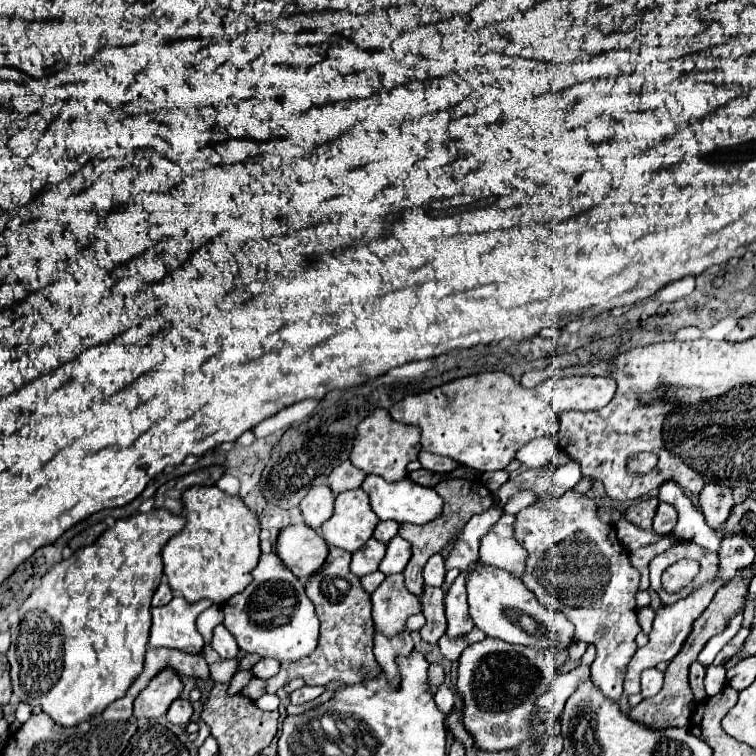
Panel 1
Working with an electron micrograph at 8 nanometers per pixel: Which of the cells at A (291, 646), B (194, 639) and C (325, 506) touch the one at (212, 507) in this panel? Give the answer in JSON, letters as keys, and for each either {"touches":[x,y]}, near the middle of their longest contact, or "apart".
{"A":{"touches":[248,585]},"B":{"touches":[193,601]},"C":"apart"}

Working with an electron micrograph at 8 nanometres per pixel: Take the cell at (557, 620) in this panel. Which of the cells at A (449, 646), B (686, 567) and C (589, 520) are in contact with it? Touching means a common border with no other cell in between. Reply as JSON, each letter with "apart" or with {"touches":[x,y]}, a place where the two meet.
{"A":{"touches":[480,629]},"B":"apart","C":{"touches":[549,608]}}

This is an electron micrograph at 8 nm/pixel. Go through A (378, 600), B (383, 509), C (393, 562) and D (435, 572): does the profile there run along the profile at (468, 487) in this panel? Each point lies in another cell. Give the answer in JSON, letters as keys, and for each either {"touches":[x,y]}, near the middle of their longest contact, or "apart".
{"A":{"touches":[407,588]},"B":{"touches":[433,518]},"C":{"touches":[411,549]},"D":{"touches":[424,567]}}

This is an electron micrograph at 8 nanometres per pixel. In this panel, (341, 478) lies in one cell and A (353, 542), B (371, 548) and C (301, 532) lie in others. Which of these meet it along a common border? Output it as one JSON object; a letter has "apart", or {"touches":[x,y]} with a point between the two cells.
{"A":{"touches":[347,490]},"B":"apart","C":"apart"}

